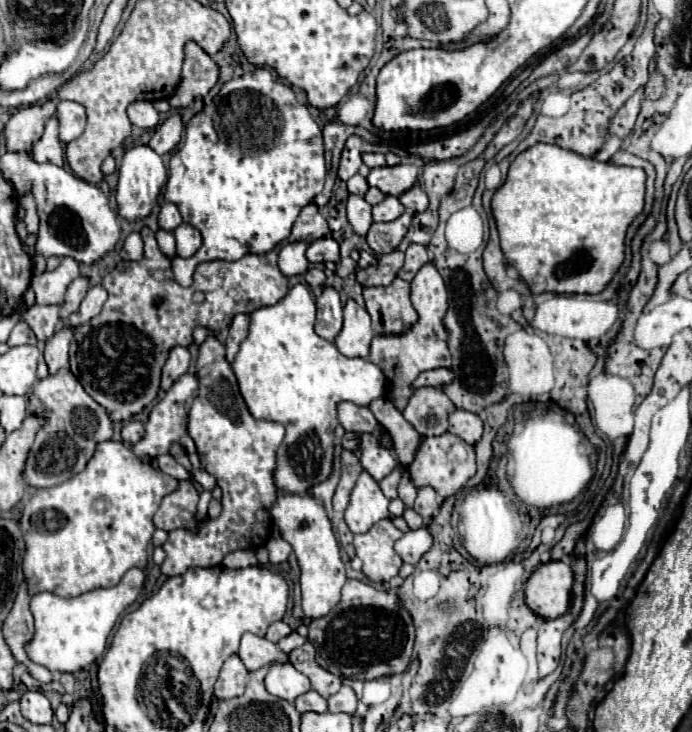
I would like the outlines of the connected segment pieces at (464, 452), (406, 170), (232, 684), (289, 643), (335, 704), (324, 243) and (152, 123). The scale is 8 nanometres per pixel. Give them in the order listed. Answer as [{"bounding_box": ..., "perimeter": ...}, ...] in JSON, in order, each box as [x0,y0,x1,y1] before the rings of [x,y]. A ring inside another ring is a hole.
[{"bounding_box":[407,432,477,498],"perimeter":[[[445,432],[443,436],[425,438],[417,452],[419,452],[419,458],[415,454],[415,460],[407,466],[415,488],[431,486],[441,498],[449,498],[449,496],[455,496],[469,478],[475,476],[475,470],[477,470],[475,468],[475,450],[471,444],[467,444],[465,440],[461,440],[455,434]]]},{"bounding_box":[367,164,421,196],"perimeter":[[[399,164],[393,168],[375,168],[369,172],[367,182],[369,186],[379,188],[383,194],[389,196],[401,196],[403,192],[411,190],[421,176],[421,168],[415,164]]]},{"bounding_box":[215,656,249,700],"perimeter":[[[231,656],[219,674],[219,680],[215,684],[215,696],[219,700],[229,700],[229,698],[237,698],[243,694],[245,686],[249,680],[249,672],[243,666],[243,662],[239,660],[239,656]]]},{"bounding_box":[279,632,305,652],"perimeter":[[[291,632],[285,640],[281,640],[279,642],[279,646],[285,650],[285,652],[291,652],[293,648],[297,648],[297,646],[301,646],[305,642],[305,638],[301,638],[297,632]]]},{"bounding_box":[327,686,357,714],"perimeter":[[[341,686],[341,690],[333,694],[327,702],[329,702],[329,712],[355,714],[355,708],[357,708],[357,696],[351,686]]]},{"bounding_box":[305,238,340,264],"perimeter":[[[323,238],[323,240],[315,240],[307,252],[305,252],[309,264],[319,264],[319,262],[337,263],[340,260],[340,247],[333,238]]]},{"bounding_box":[127,102,161,128],"perimeter":[[[133,102],[129,108],[127,108],[127,114],[129,114],[129,120],[133,126],[139,126],[139,128],[157,128],[161,124],[161,116],[159,112],[153,108],[151,102]]]}]

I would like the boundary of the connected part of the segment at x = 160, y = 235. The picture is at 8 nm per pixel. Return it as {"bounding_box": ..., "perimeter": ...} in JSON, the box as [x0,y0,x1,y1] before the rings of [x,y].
{"bounding_box":[157,230,175,258],"perimeter":[[[159,230],[157,232],[157,244],[167,254],[167,258],[173,258],[175,256],[175,236],[173,236],[173,232]]]}

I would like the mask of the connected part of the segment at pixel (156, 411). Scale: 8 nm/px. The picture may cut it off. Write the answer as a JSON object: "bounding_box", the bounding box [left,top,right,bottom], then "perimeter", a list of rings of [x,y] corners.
{"bounding_box":[133,374,199,458],"perimeter":[[[183,374],[173,386],[171,390],[165,394],[165,398],[155,404],[155,408],[149,414],[149,420],[145,424],[145,436],[143,440],[139,440],[139,444],[133,446],[133,452],[137,456],[147,456],[147,458],[157,458],[163,454],[171,452],[171,446],[175,442],[181,442],[181,436],[187,434],[187,418],[189,418],[189,408],[191,402],[195,400],[199,392],[199,380],[195,374]]]}

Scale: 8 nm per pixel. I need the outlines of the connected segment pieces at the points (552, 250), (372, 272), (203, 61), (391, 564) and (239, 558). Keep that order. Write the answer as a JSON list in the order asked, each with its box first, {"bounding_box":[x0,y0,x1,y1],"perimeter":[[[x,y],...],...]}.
[{"bounding_box":[493,144,645,294],"perimeter":[[[535,144],[521,152],[509,166],[507,182],[495,192],[493,202],[493,216],[497,218],[497,230],[501,238],[503,254],[507,256],[507,262],[517,268],[519,276],[525,280],[525,284],[531,288],[533,294],[541,292],[557,292],[557,294],[597,294],[609,286],[613,276],[619,272],[623,260],[625,260],[625,234],[627,228],[633,224],[633,220],[643,212],[645,208],[645,170],[643,168],[631,168],[631,166],[619,166],[613,162],[599,162],[595,158],[581,156],[573,150],[565,150],[555,144]]]},{"bounding_box":[355,250,403,288],"perimeter":[[[395,250],[395,252],[379,256],[377,264],[373,264],[373,266],[357,268],[355,276],[357,276],[357,282],[365,288],[389,286],[397,278],[397,272],[401,268],[403,268],[403,254],[399,250]]]},{"bounding_box":[169,44,219,108],"perimeter":[[[187,44],[183,80],[175,90],[175,96],[169,98],[171,108],[185,108],[195,98],[203,98],[219,78],[219,66],[207,56],[197,44]]]},{"bounding_box":[355,518,403,582],"perimeter":[[[389,518],[373,524],[369,532],[355,536],[355,554],[361,558],[363,574],[371,582],[389,582],[393,576],[399,574],[403,560],[393,550],[393,544],[401,536],[403,532],[397,530]]]},{"bounding_box":[223,550,258,568],"perimeter":[[[235,550],[223,558],[223,566],[227,568],[247,568],[258,565],[258,560],[252,557],[252,551]]]}]

